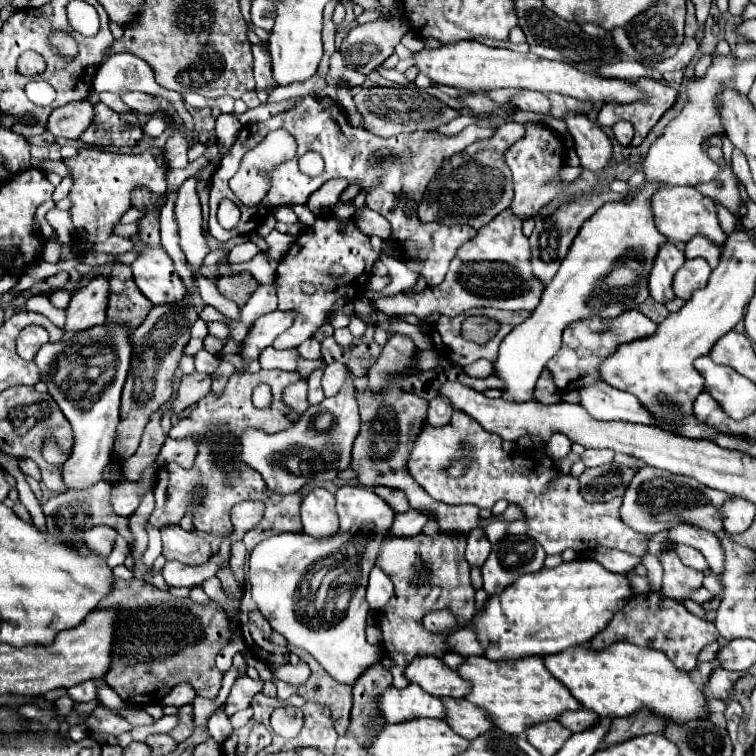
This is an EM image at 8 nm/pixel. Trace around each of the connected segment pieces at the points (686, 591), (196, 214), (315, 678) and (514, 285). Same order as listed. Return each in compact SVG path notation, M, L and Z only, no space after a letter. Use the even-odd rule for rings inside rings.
M669 549L669 551L661 553L659 559L661 559L663 569L665 569L661 593L667 595L669 599L675 599L675 601L691 599L691 591L701 587L703 573L701 571L693 571L691 567L685 567L679 561L675 549Z
M204 170L204 175L187 179L183 187L179 189L179 197L175 203L175 219L179 227L179 243L187 257L187 263L193 269L199 269L205 255L209 253L209 247L203 237L201 229L201 203L197 197L197 183L199 180L210 180L216 170Z
M317 663L317 675L311 675L311 679L297 691L303 697L309 697L313 693L317 693L319 697L319 687L323 687L323 701L331 705L333 709L333 723L339 735L347 733L349 727L349 711L351 711L351 687L337 683L333 677L327 675L327 671ZM317 687L317 689L315 689Z
M503 211L489 225L481 227L473 239L469 239L453 257L451 271L447 273L441 285L427 287L415 295L393 295L373 299L371 303L383 311L385 315L403 315L413 313L419 319L425 319L431 313L441 313L447 317L461 315L473 307L493 307L493 309L509 309L509 311L535 311L545 285L531 271L529 263L529 241L521 233L521 219L513 215L513 211Z

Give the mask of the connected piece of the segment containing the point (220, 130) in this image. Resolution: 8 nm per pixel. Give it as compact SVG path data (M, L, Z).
M219 115L217 117L217 141L219 141L219 155L225 155L225 151L229 151L229 147L235 143L239 131L241 131L241 123L237 115Z

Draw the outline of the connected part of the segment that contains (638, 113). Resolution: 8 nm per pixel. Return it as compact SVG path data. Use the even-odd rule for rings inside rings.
M639 79L637 81L649 95L645 103L627 103L627 105L617 105L617 103L607 103L599 111L597 123L601 127L611 127L617 121L629 121L635 127L635 137L631 141L633 147L641 145L641 141L647 137L647 133L653 129L653 125L663 117L665 111L673 107L677 101L679 91L671 87L663 87L653 79Z

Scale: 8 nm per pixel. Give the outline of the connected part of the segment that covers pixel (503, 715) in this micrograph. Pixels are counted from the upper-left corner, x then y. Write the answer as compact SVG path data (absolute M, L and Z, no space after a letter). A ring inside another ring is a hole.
M469 657L457 669L457 673L473 683L473 689L465 699L485 709L495 725L511 735L521 735L525 729L537 723L557 721L565 711L581 709L569 689L547 671L541 657L525 657L515 661L489 661L485 657Z

